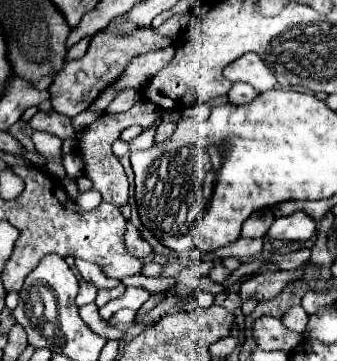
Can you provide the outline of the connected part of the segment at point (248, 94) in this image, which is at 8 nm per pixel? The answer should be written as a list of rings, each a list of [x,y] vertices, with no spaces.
[[[233,83],[231,91],[229,91],[229,101],[231,103],[237,103],[237,105],[249,103],[255,97],[257,97],[257,91],[251,85],[247,85],[247,83]]]

